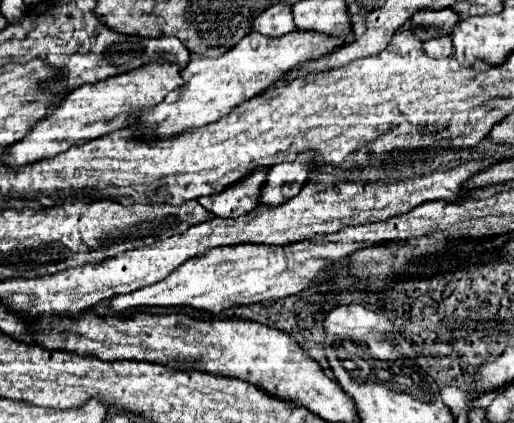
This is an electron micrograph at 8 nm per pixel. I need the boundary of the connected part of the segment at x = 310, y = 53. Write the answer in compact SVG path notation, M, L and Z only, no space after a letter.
M293 31L281 39L265 37L259 33L249 33L241 43L229 49L217 59L191 57L191 63L183 69L185 85L167 93L167 97L153 109L141 113L141 123L129 127L135 129L155 129L157 139L169 139L183 129L203 127L227 115L235 105L249 101L251 97L263 93L273 83L283 79L289 71L299 69L303 63L329 55L331 51L347 45L347 39L331 39L331 35L315 35L313 31Z

